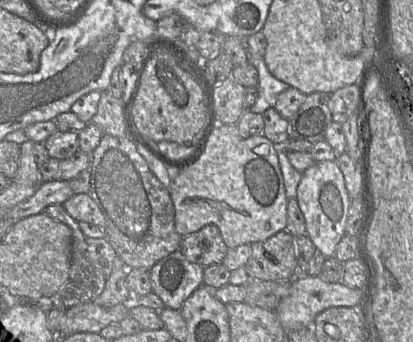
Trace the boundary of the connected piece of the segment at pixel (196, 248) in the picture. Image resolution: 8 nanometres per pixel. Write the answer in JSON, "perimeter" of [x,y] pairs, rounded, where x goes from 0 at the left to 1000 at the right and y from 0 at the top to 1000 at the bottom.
{"perimeter":[[[499,658],[441,693],[436,716],[436,734],[448,754],[489,781],[535,772],[552,728],[521,658]]]}

